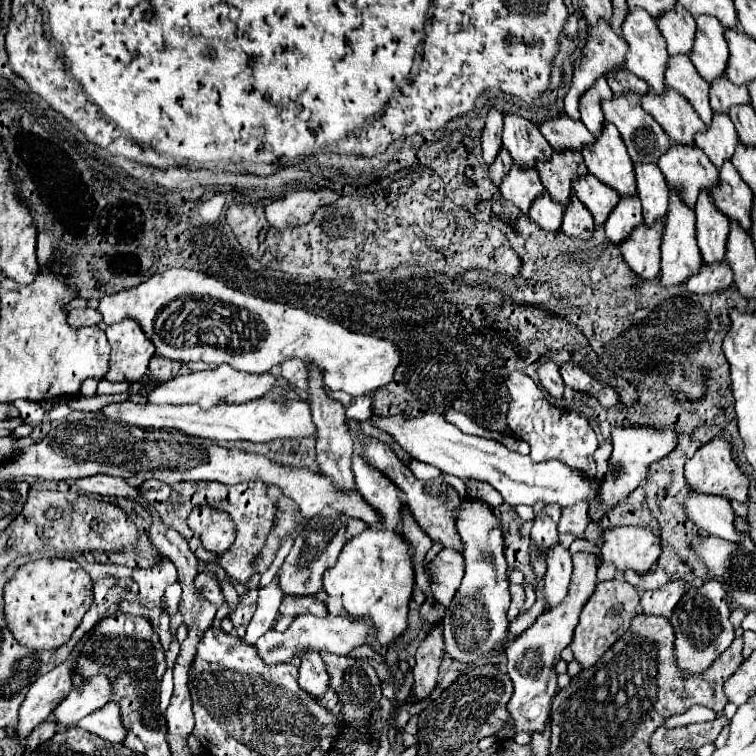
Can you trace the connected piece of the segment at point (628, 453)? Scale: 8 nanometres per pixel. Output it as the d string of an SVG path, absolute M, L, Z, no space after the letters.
M616 427L612 431L612 459L608 465L608 473L602 479L600 487L600 507L592 515L592 519L600 519L608 509L612 509L616 503L624 501L644 479L652 463L666 457L676 447L676 433L674 431L656 431L648 427Z

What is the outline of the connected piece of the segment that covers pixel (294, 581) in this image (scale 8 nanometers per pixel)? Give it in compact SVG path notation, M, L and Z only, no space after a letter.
M314 515L308 519L306 527L298 533L294 547L290 549L286 561L282 563L278 571L278 587L282 589L284 595L316 595L322 589L322 577L328 567L334 567L344 543L346 543L346 523L338 517L324 517L324 515Z

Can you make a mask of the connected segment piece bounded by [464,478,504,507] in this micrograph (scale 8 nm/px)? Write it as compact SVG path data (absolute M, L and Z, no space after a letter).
M472 478L464 479L465 484L477 490L477 495L480 496L491 507L496 507L504 502L504 499L489 483L475 480Z

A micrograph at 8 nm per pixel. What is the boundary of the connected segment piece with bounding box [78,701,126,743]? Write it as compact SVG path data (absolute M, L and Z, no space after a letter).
M112 701L106 703L100 711L94 711L92 715L86 715L78 725L82 729L106 739L106 741L112 741L112 743L122 743L122 739L126 735L126 729L120 723L118 705L112 703Z

